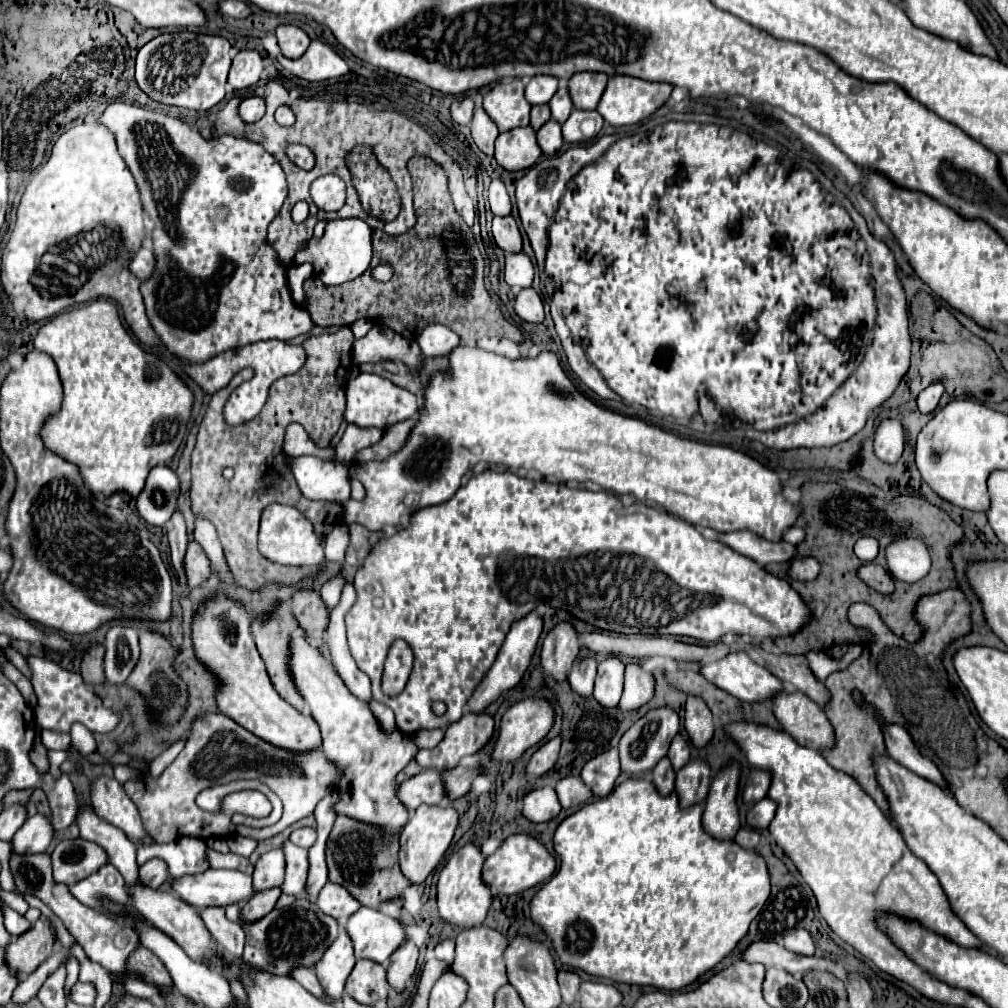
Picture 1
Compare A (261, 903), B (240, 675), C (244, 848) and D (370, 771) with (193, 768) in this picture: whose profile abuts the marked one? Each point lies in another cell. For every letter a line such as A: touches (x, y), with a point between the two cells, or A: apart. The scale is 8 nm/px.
A: apart
B: touches (262, 739)
C: touches (242, 836)
D: touches (332, 764)

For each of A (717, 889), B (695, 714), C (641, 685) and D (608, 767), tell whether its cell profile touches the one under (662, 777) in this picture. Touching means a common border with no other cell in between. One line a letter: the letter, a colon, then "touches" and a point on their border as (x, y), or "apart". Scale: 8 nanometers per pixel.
A: touches (657, 790)
B: apart
C: apart
D: apart

